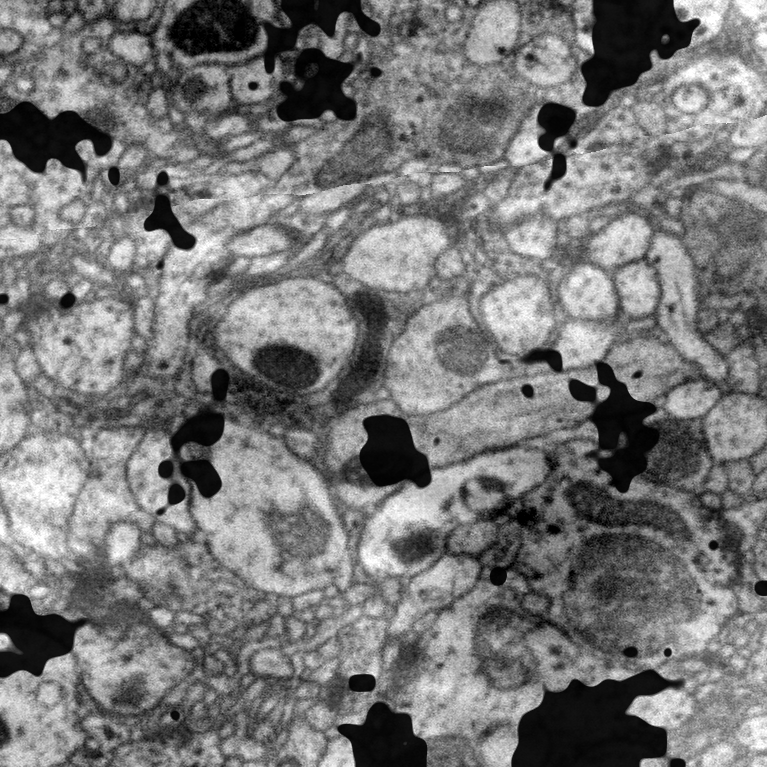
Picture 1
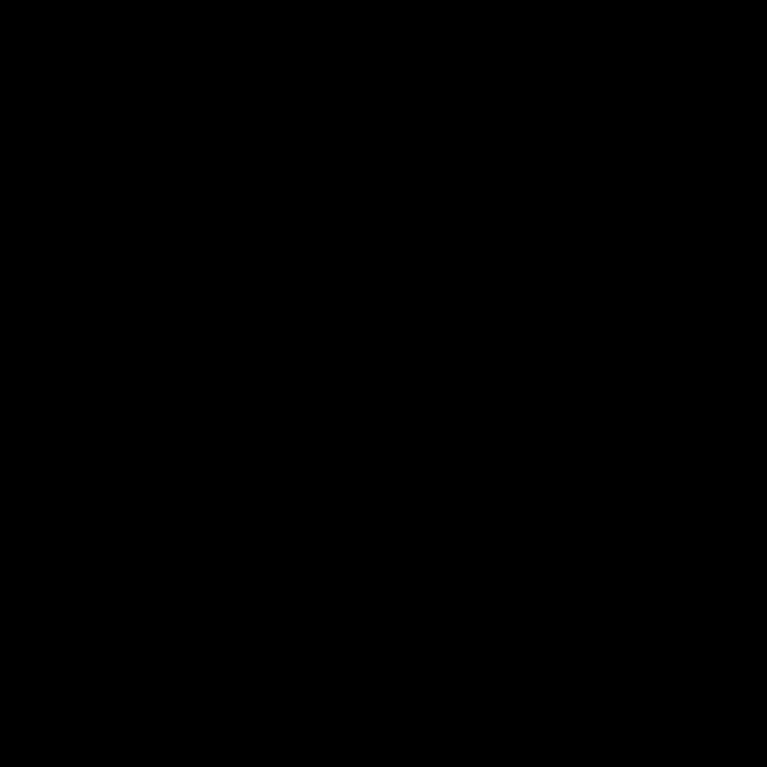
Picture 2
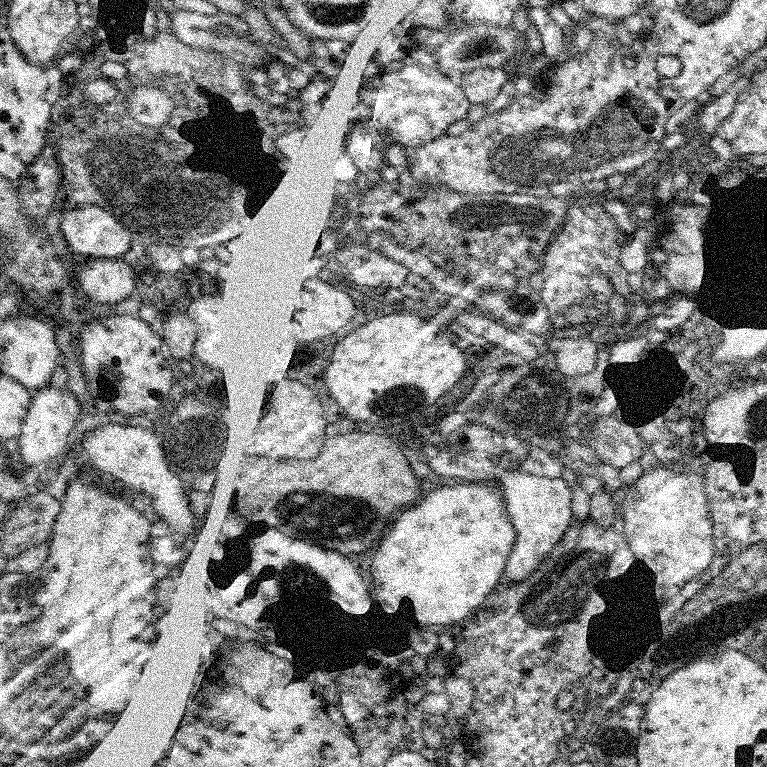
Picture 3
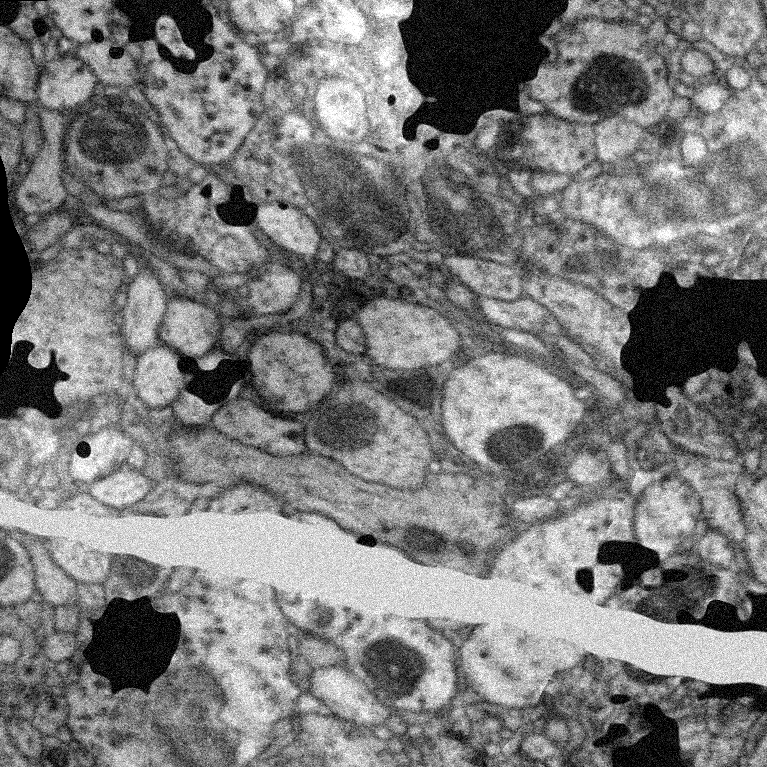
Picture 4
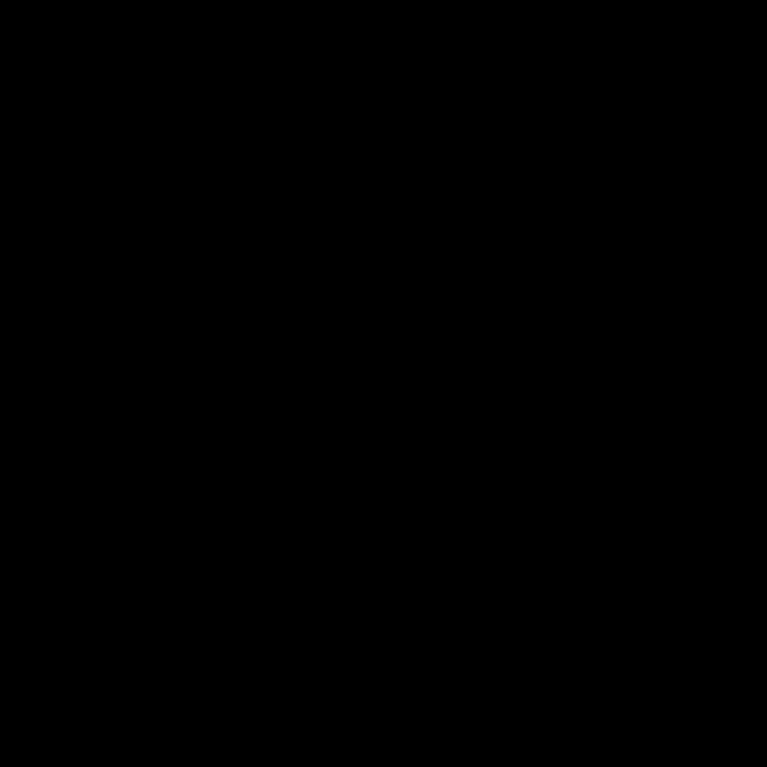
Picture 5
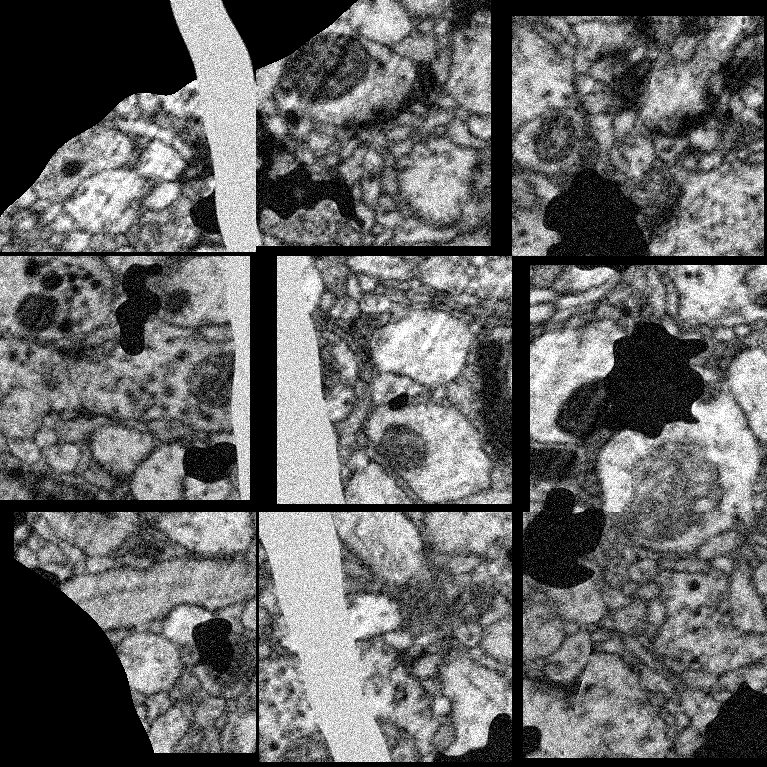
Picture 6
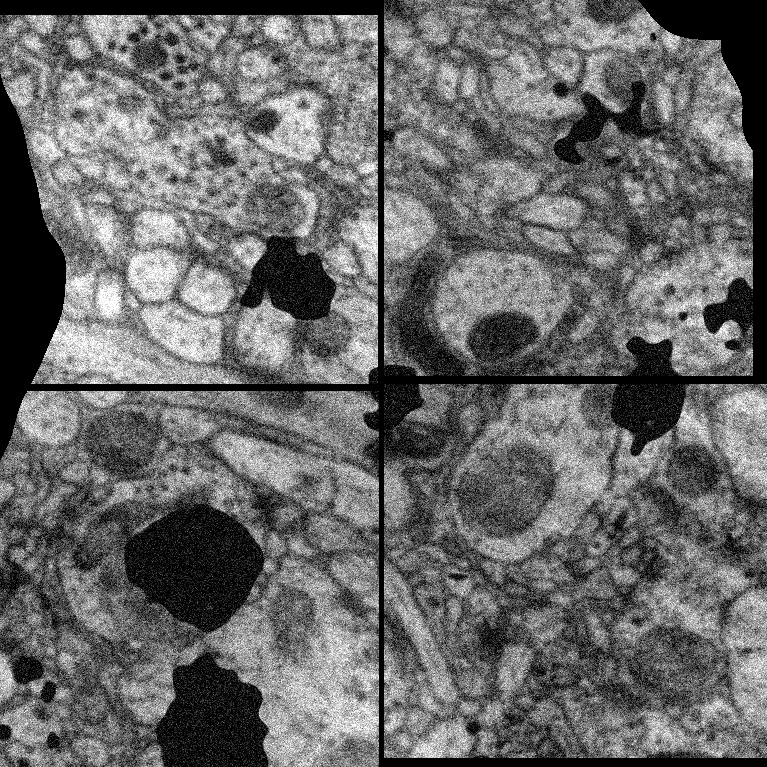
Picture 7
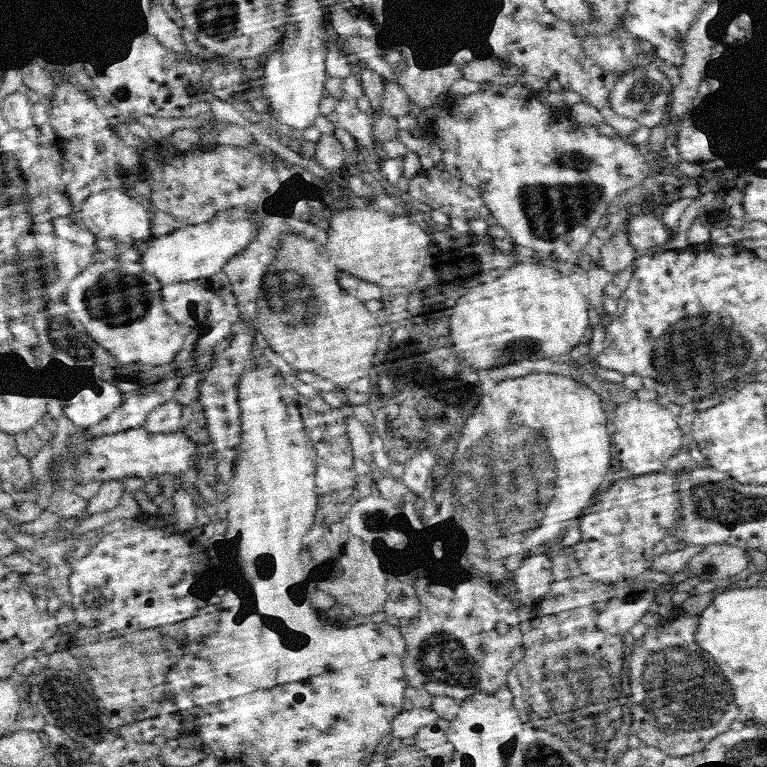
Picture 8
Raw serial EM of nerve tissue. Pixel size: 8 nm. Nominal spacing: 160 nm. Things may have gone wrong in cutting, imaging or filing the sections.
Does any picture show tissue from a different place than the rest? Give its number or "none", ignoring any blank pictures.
none

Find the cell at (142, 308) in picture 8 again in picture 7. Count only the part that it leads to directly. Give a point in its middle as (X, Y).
(199, 339)

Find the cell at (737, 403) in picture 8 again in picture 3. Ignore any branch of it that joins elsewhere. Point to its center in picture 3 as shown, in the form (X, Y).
(665, 512)

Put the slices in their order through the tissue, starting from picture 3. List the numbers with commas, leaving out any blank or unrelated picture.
3, 4, 1, 7, 6, 8

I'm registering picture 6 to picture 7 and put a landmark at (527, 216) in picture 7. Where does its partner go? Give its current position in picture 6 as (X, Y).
(538, 298)

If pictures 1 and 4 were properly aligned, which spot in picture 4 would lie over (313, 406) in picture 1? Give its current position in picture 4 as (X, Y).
(496, 479)

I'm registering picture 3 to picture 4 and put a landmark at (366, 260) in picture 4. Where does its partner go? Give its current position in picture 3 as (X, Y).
(185, 251)

